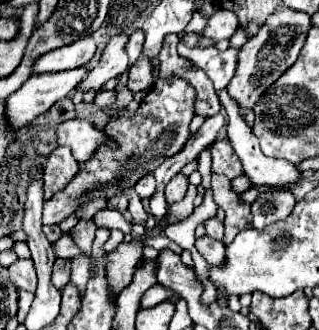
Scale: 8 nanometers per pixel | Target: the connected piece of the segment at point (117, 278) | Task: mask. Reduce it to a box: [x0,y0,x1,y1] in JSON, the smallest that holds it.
[105,224,167,300]

